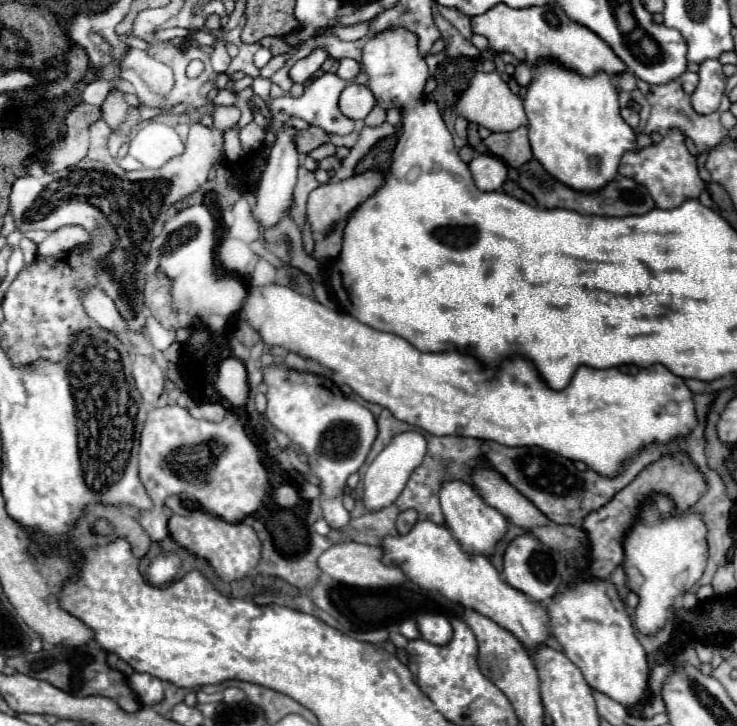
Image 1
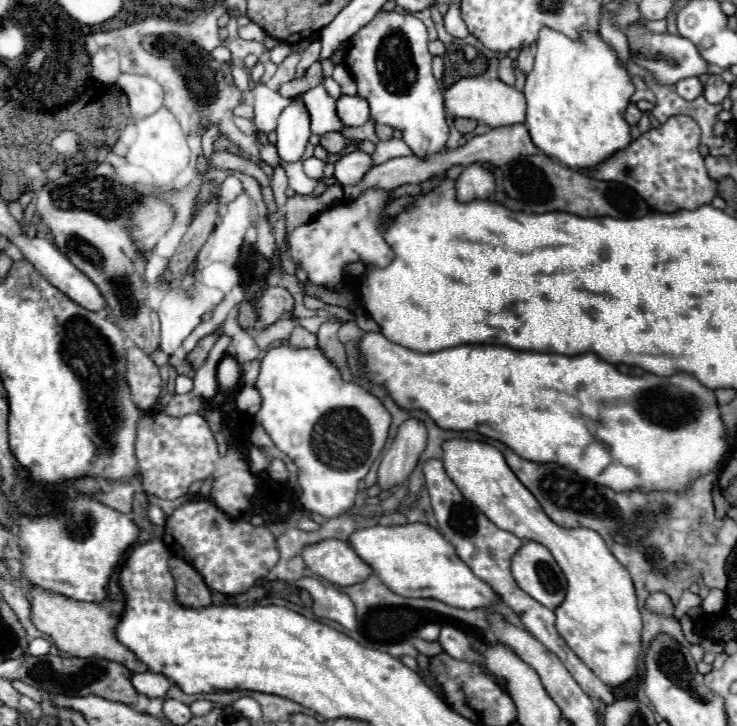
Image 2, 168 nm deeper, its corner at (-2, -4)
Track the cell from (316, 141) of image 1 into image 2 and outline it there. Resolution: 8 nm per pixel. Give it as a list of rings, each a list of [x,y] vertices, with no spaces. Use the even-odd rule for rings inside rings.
[[[328,132],[328,134],[322,134],[320,136],[320,146],[328,154],[338,154],[346,144],[348,144],[348,140],[340,132]]]

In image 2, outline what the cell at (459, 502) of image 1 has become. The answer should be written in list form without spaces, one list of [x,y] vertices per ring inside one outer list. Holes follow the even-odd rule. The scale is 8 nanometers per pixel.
[[[428,460],[428,462],[424,462],[424,476],[426,476],[426,488],[428,488],[428,494],[430,494],[430,500],[432,500],[434,516],[438,520],[438,528],[454,544],[460,560],[464,564],[468,564],[468,568],[480,580],[488,582],[500,594],[502,602],[506,606],[510,606],[520,616],[520,620],[530,630],[530,634],[534,638],[538,638],[550,652],[554,652],[564,662],[564,666],[568,668],[568,672],[574,676],[574,680],[580,684],[580,688],[590,698],[598,698],[604,704],[612,704],[614,702],[614,694],[610,692],[610,688],[584,666],[584,662],[566,646],[566,642],[556,632],[556,628],[554,628],[554,618],[556,618],[554,612],[548,610],[546,606],[542,606],[540,602],[536,602],[534,598],[530,598],[514,582],[514,578],[510,574],[510,560],[516,554],[516,550],[522,546],[522,540],[516,538],[512,532],[506,532],[506,530],[500,530],[498,526],[494,526],[470,500],[466,500],[460,494],[460,490],[456,488],[456,484],[450,480],[450,476],[446,474],[444,464],[440,460]]]

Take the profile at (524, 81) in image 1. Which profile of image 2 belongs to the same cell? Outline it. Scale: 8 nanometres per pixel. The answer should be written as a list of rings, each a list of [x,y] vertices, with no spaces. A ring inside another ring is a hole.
[[[530,46],[530,48],[522,48],[520,54],[518,54],[518,60],[516,60],[516,62],[518,62],[520,72],[528,74],[530,68],[534,66],[534,46]]]

